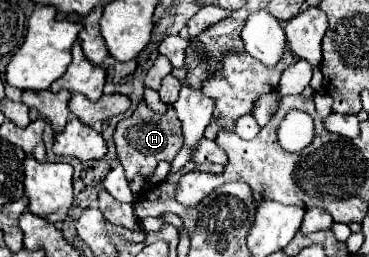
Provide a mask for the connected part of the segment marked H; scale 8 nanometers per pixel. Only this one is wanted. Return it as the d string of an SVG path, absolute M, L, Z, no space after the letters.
M141 102L137 106L137 110L123 118L119 124L117 124L117 130L113 134L115 138L115 144L117 144L117 156L119 156L119 162L123 164L125 168L125 176L129 180L133 180L137 174L141 174L143 178L149 178L155 170L155 166L161 162L161 160L167 160L171 162L175 158L175 154L181 150L183 146L183 136L181 136L181 122L177 120L177 114L173 110L173 106L169 106L167 114L163 116L157 116L149 110L149 106L145 102Z

